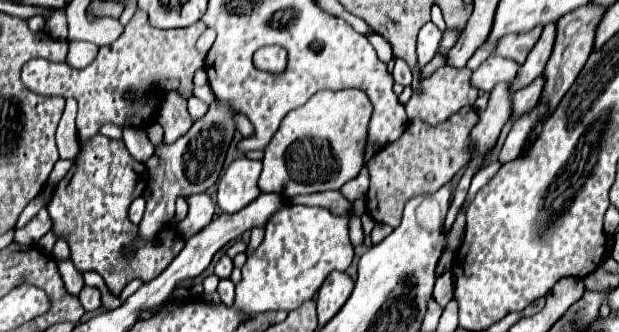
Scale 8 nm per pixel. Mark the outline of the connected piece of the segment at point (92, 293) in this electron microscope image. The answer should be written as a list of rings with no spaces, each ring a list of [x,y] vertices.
[[[84,286],[78,298],[80,302],[82,302],[82,306],[84,306],[86,312],[98,310],[98,308],[100,308],[100,290],[98,290],[98,288]]]

